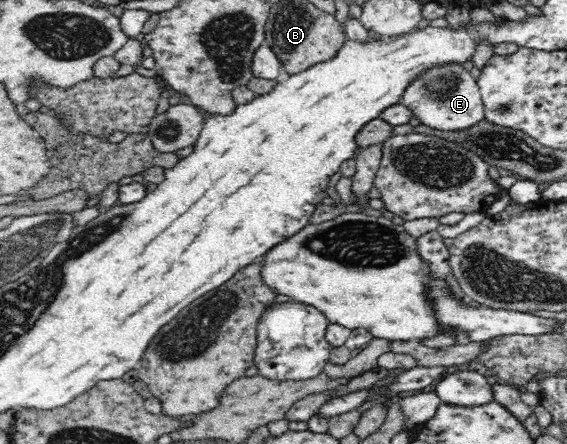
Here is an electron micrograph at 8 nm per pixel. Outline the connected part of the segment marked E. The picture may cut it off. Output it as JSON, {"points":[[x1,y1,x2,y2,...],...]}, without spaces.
{"points":[[452,61,452,63,444,63,444,65,434,65,430,69,424,69,418,76,406,90,402,91,398,104,402,104,412,110,412,115,420,121,420,124,426,125,430,129,451,132,468,129,479,121,484,120,484,104,482,103,479,86,463,64]]}

